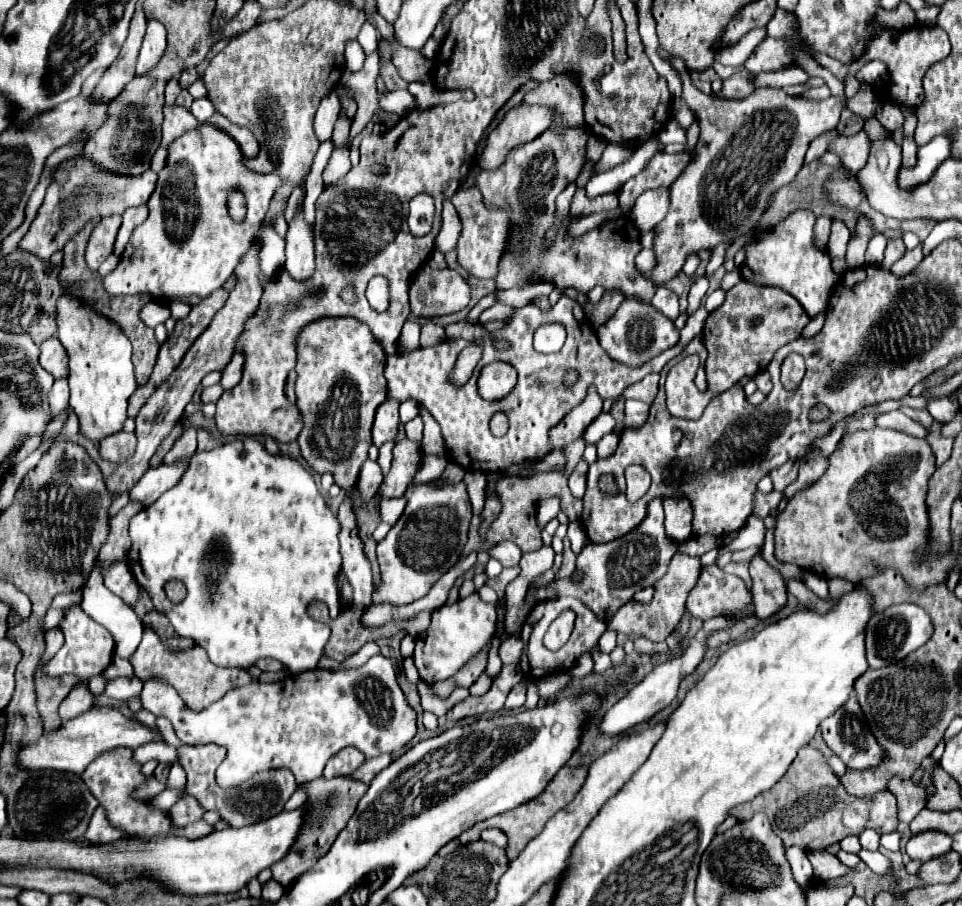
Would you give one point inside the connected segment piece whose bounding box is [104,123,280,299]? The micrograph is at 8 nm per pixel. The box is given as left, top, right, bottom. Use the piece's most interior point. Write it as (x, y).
(188, 246)

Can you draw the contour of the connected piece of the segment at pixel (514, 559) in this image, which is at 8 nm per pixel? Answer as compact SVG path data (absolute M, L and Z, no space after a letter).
M500 541L498 545L492 545L488 549L488 555L492 559L498 559L504 567L514 567L520 561L520 549L510 541Z

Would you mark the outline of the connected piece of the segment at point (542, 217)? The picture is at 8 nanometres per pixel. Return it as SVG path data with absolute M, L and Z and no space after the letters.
M584 125L548 129L534 141L514 147L506 155L502 167L494 171L480 171L476 175L476 187L482 191L486 205L490 205L492 209L512 209L512 217L520 223L518 233L514 233L514 249L510 249L510 253L502 257L502 265L498 265L496 285L498 289L520 287L524 279L530 279L534 273L538 273L542 281L552 279L556 287L592 289L596 285L602 285L606 291L620 291L624 297L636 297L642 303L650 303L656 287L648 275L642 275L634 267L634 257L642 247L638 245L640 235L630 217L604 221L600 227L586 231L576 239L566 237L564 227L548 249L542 245L542 235L552 225L556 209L554 163L584 163L588 135L590 131Z

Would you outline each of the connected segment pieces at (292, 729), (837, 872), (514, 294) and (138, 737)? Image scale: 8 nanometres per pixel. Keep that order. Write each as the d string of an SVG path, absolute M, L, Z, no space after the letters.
M374 655L368 663L350 671L312 669L300 675L286 675L278 683L256 681L254 685L236 687L236 689L230 689L212 707L200 713L188 709L184 701L178 697L178 691L160 679L144 681L144 689L140 697L142 697L144 709L172 723L182 743L186 745L218 743L226 747L225 759L216 771L216 781L222 789L238 787L244 781L248 781L252 775L260 771L268 771L268 769L278 769L278 767L290 767L298 783L312 781L322 775L326 761L348 745L358 747L366 755L366 759L372 759L382 753L394 753L406 747L416 735L416 713L404 699L404 693L396 681L396 671L392 661L384 655Z
M814 851L814 853L808 853L808 859L814 867L814 877L816 881L822 881L822 883L828 883L832 879L838 879L846 873L850 873L852 869L846 867L834 853L828 853L828 851Z
M542 282L536 285L523 288L512 288L510 290L500 291L497 295L498 303L504 303L516 308L522 308L532 303L534 297L549 294L553 291L553 283Z
M92 707L90 711L62 723L58 729L52 729L46 737L42 735L36 743L22 745L18 749L18 765L22 769L58 769L80 775L86 769L86 765L94 761L94 757L98 757L98 753L110 751L118 745L136 749L146 741L158 741L158 737L154 737L154 733L138 719L124 717L116 709Z

